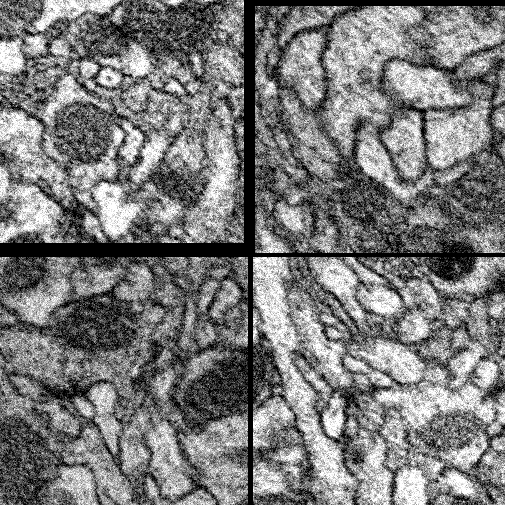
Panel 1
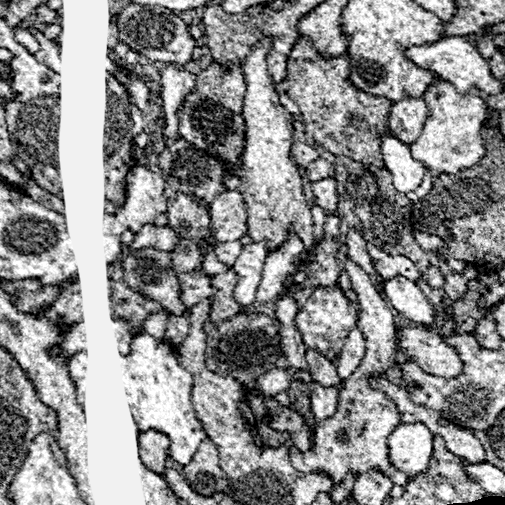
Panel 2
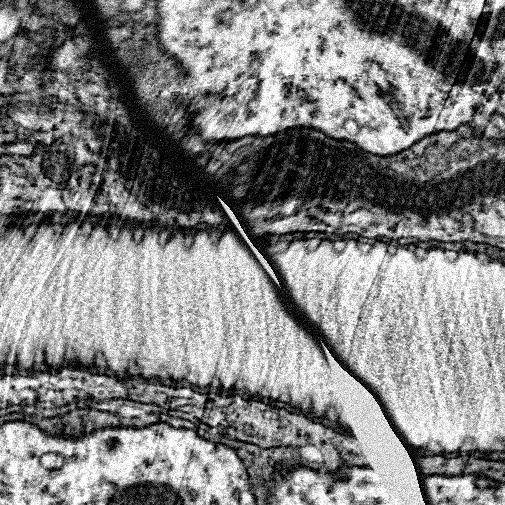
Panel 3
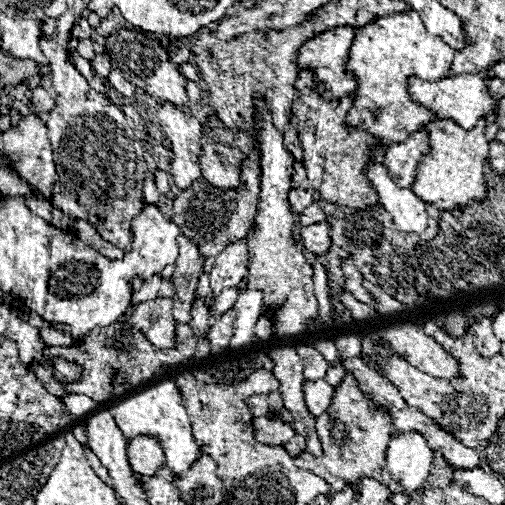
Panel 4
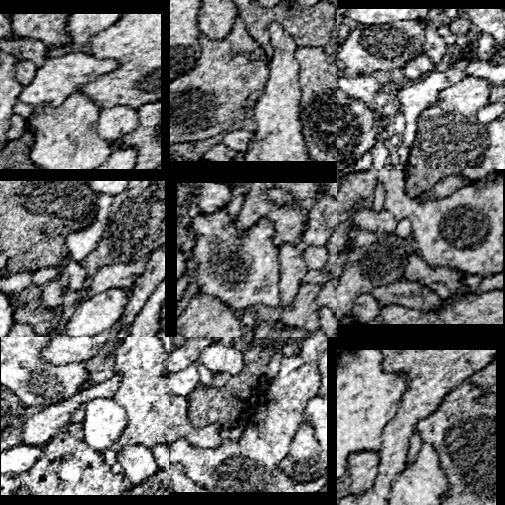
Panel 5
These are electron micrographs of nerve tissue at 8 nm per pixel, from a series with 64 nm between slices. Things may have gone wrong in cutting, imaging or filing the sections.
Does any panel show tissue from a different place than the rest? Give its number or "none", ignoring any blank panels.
3

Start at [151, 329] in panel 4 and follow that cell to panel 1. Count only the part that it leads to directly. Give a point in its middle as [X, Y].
[138, 283]

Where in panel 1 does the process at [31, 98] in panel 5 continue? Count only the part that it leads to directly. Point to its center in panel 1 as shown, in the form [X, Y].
[420, 87]

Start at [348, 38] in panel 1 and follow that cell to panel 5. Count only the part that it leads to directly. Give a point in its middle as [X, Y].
[152, 37]

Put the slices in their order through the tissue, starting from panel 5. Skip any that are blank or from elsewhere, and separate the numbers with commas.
5, 2, 4, 1

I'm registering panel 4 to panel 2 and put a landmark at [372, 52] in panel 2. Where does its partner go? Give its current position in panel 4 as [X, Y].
[384, 86]

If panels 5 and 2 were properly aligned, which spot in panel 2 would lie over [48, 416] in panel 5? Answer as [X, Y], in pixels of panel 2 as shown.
[468, 436]

